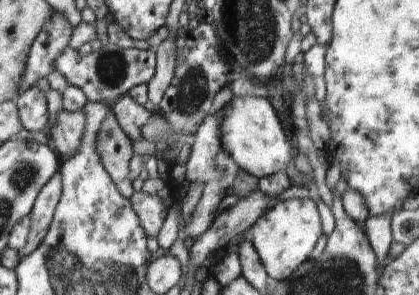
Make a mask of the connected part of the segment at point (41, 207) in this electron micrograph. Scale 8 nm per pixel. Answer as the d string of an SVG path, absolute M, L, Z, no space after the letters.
M59 169L39 193L35 201L34 211L28 216L31 219L31 227L29 227L29 237L23 245L23 249L18 251L21 259L35 251L41 241L45 239L49 227L51 227L55 209L57 209L59 199L61 199L61 189L63 189L63 183L61 183L61 169Z

